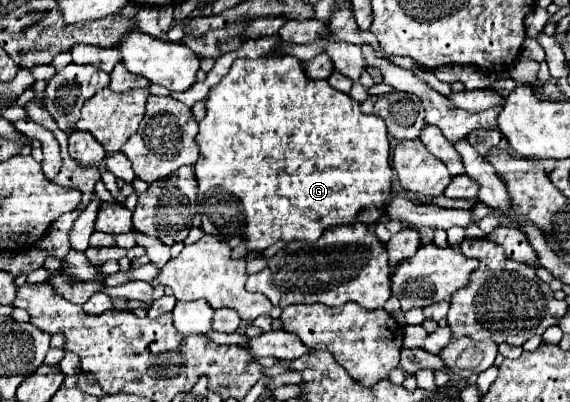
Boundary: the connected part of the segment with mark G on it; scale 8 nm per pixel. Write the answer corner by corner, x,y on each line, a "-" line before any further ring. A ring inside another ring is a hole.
263,57
263,59
237,59
229,73
221,77
221,81
207,95
207,113
203,121
199,121
199,133
195,137
199,145
199,159
195,163
195,177
199,183
197,205
199,215
203,217
201,229
205,233
225,237
231,245
247,241
249,251
263,251
277,241
317,241
321,233
335,225
351,225
351,223
375,223
385,213
385,203
391,193
391,165
389,165
389,137
385,121
377,115
365,115
361,111
361,103
353,101
347,93
339,93
329,85
327,79
311,81
303,73
303,65
295,57

